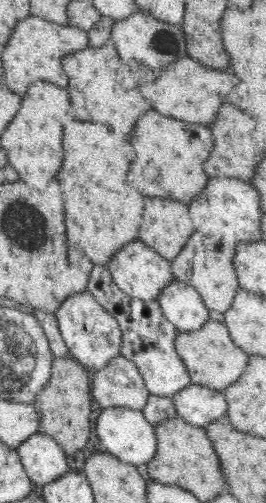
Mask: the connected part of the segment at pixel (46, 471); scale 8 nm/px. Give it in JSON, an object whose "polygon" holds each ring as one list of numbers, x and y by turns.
{"polygon":[[37,432,17,445,16,451,27,476,38,487,70,471,66,453,51,436]]}

